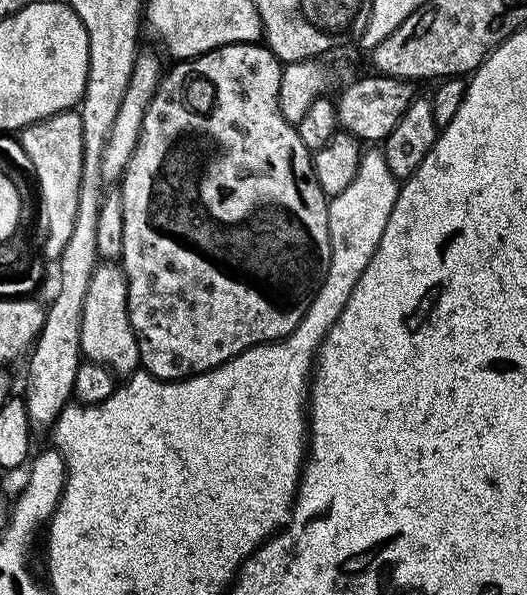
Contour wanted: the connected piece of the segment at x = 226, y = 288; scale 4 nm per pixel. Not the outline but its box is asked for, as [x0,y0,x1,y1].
[120,42,330,380]

